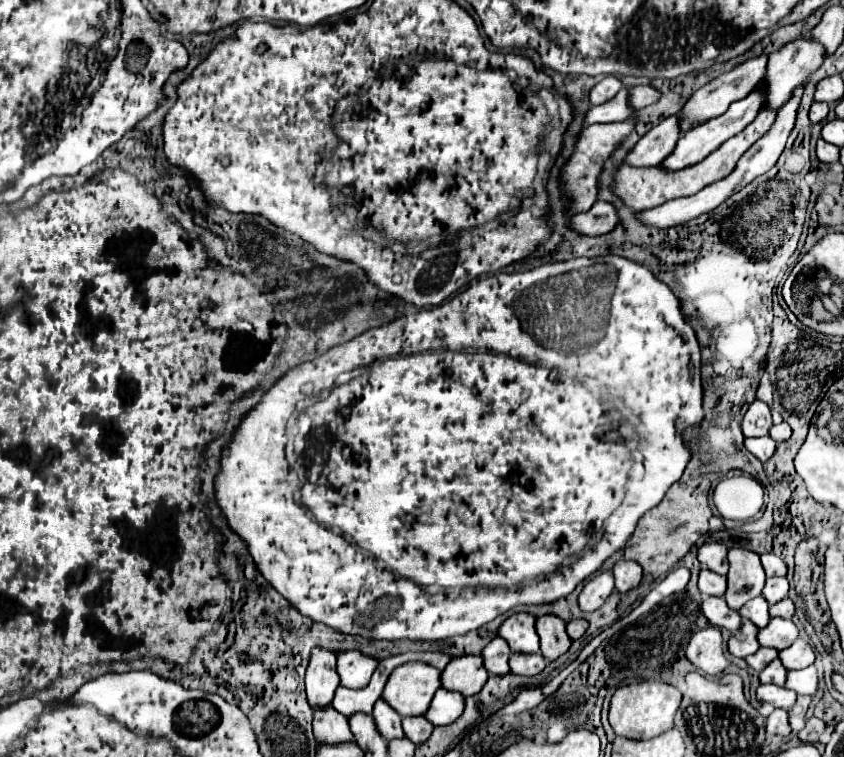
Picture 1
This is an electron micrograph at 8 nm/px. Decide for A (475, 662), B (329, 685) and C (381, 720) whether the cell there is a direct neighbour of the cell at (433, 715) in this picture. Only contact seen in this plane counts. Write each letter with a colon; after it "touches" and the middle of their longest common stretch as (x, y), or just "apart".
A: touches (454, 690)
B: apart
C: apart

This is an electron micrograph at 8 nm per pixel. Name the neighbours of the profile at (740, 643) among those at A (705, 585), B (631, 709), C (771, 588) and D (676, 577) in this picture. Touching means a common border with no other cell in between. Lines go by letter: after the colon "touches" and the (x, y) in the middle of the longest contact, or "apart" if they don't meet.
A: apart
B: apart
C: apart
D: apart

